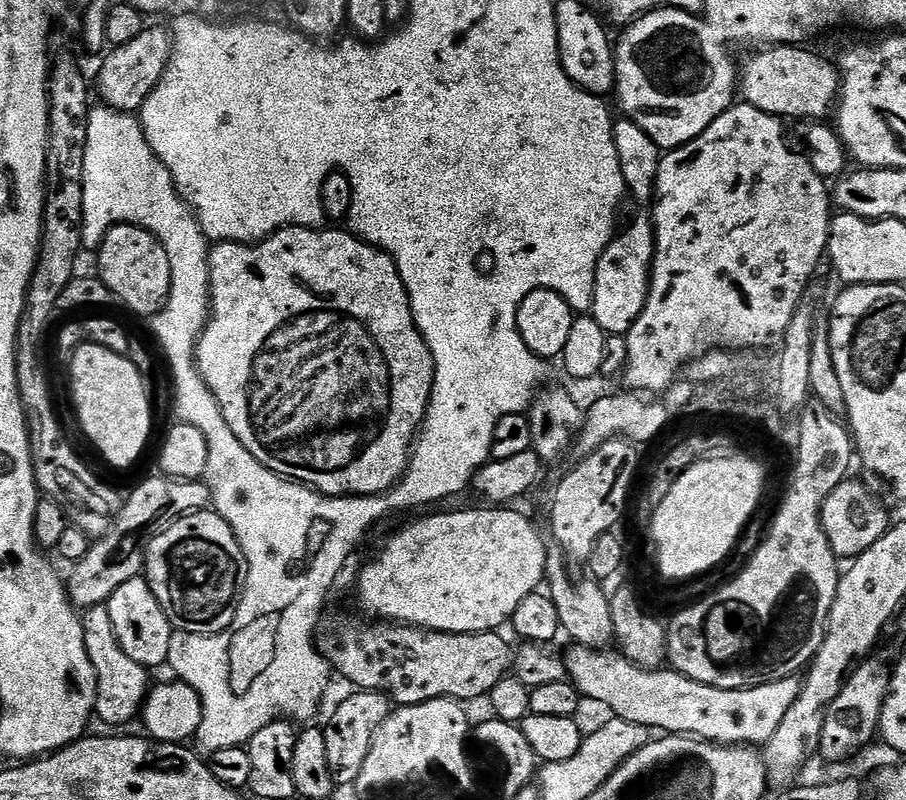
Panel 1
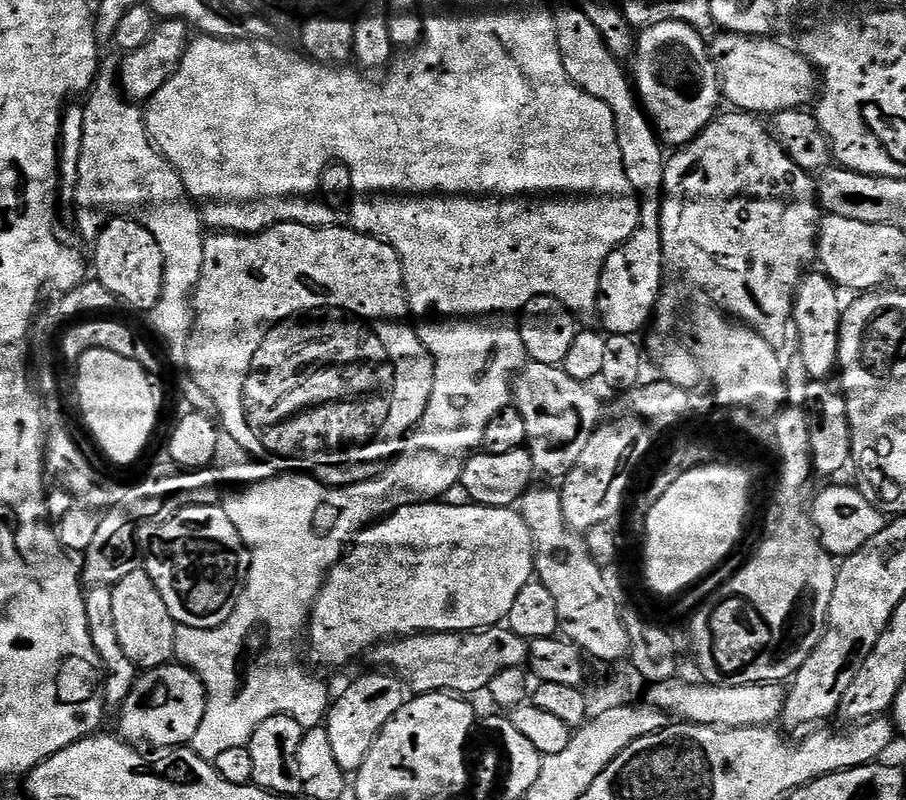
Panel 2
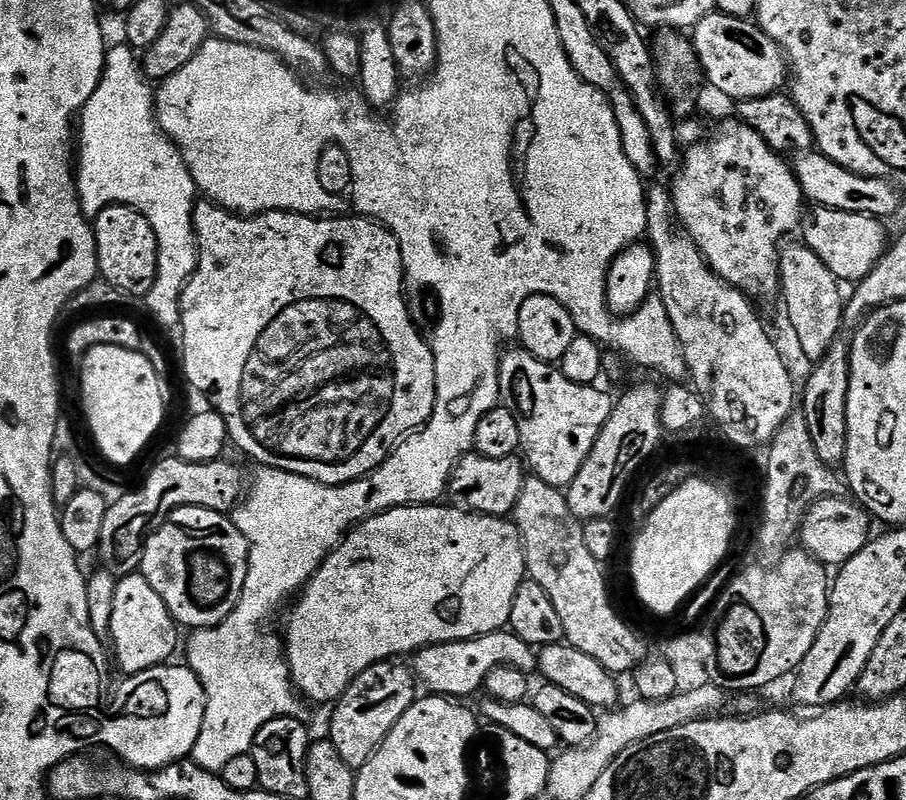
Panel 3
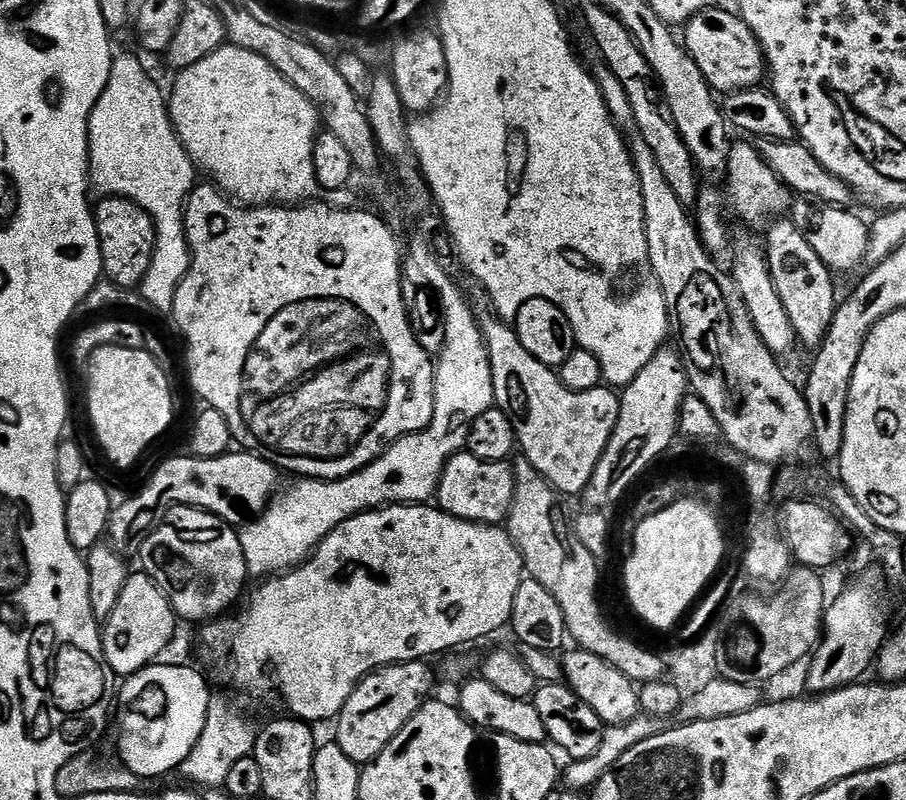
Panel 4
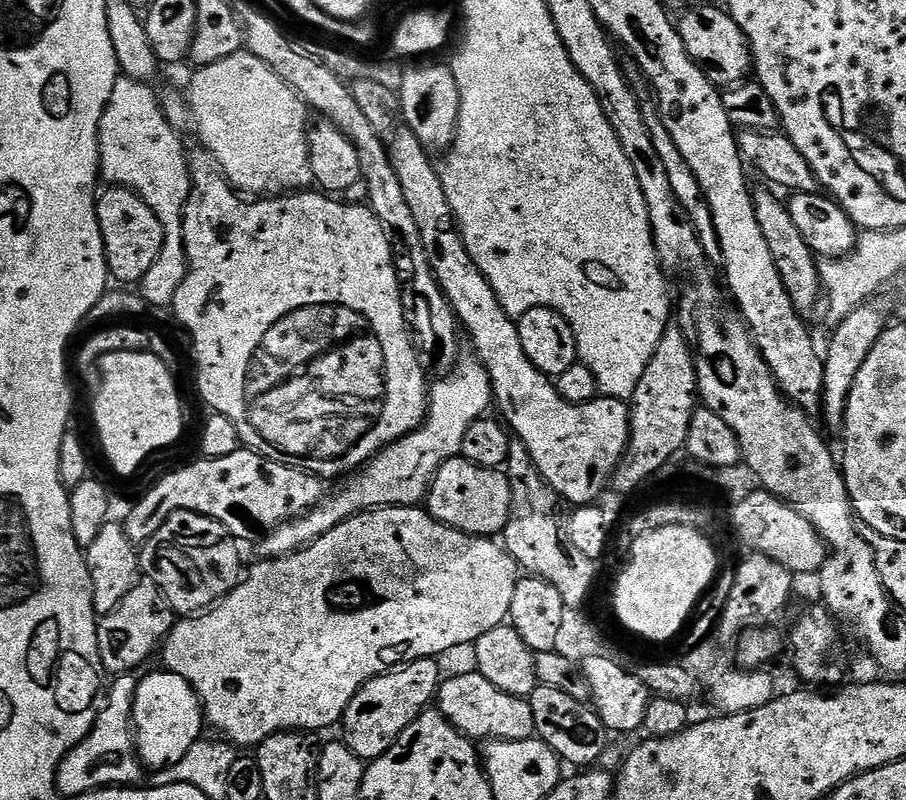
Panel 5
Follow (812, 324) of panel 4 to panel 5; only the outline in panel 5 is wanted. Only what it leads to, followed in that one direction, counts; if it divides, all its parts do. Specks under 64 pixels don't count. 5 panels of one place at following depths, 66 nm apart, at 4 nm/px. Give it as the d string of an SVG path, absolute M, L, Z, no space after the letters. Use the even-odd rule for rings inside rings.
M757 187L752 193L758 226L762 226L762 234L766 234L766 243L770 245L770 255L774 258L774 266L778 266L778 274L786 286L786 294L790 294L790 302L794 302L797 312L808 314L808 311L822 300L818 256L806 244L801 231L794 226L787 203L784 200L780 201L771 187L763 187L760 189Z

